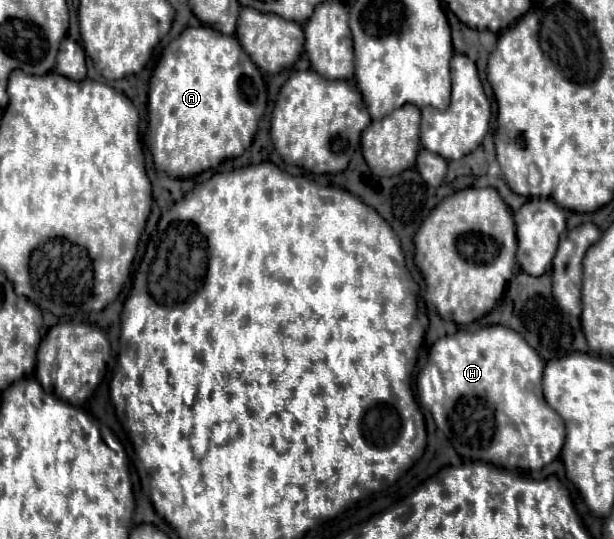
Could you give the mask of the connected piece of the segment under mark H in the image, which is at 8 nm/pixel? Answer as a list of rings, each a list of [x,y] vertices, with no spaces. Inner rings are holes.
[[[503,325],[483,327],[479,331],[457,331],[455,335],[441,337],[433,347],[431,346],[428,359],[431,361],[421,372],[424,374],[419,375],[417,389],[420,403],[430,409],[432,417],[437,409],[435,403],[445,400],[445,395],[447,395],[445,423],[447,423],[447,415],[453,411],[459,399],[479,397],[481,401],[487,403],[487,407],[493,409],[495,435],[489,447],[481,451],[481,459],[477,461],[487,461],[503,469],[541,469],[559,457],[563,441],[565,441],[565,425],[563,425],[563,419],[547,405],[543,395],[539,395],[541,393],[539,383],[543,375],[541,357],[537,355],[533,347],[529,347],[529,343],[517,331],[507,329]]]

